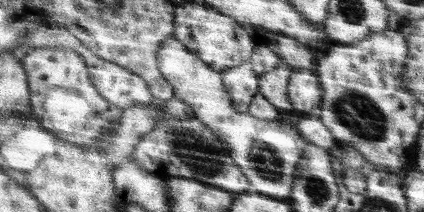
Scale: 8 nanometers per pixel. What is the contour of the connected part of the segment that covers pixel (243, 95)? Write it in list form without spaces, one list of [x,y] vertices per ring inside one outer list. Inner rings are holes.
[[[252,60],[224,71],[223,77],[239,111],[249,111],[255,97],[261,92],[261,78],[252,67]]]

